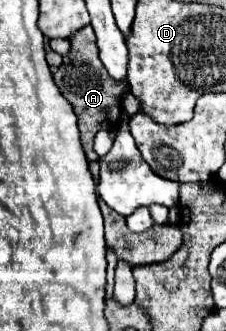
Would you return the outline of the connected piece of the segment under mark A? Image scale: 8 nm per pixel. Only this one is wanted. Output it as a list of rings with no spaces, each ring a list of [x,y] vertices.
[[[91,25],[83,27],[81,31],[77,31],[71,37],[71,51],[63,57],[63,63],[61,63],[61,67],[57,69],[57,73],[53,77],[55,77],[55,85],[59,87],[63,97],[73,105],[73,111],[79,119],[81,143],[83,143],[87,159],[97,161],[99,155],[93,149],[93,139],[95,139],[97,131],[103,125],[107,125],[109,117],[119,117],[123,95],[129,91],[127,79],[123,79],[123,83],[111,79],[111,75],[107,73],[107,69],[103,67],[103,63],[99,59],[97,39],[95,39],[95,33],[93,33]]]

